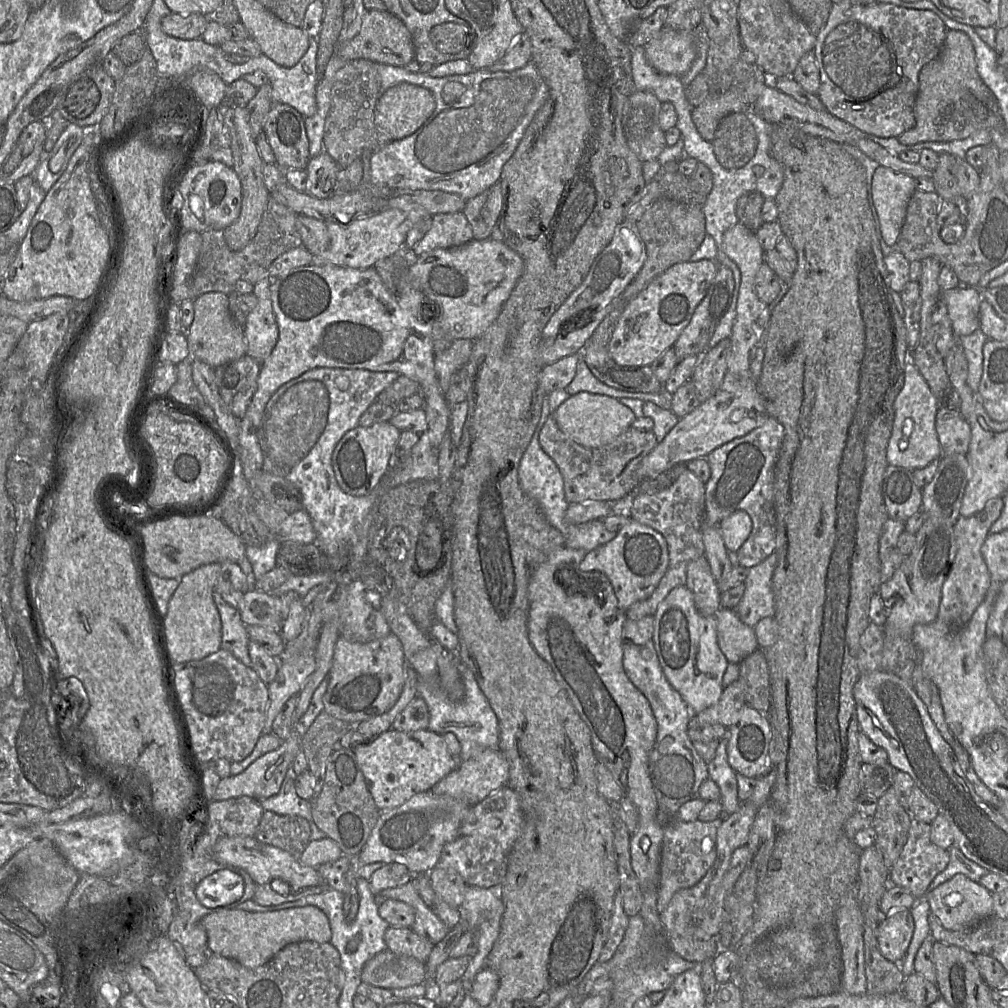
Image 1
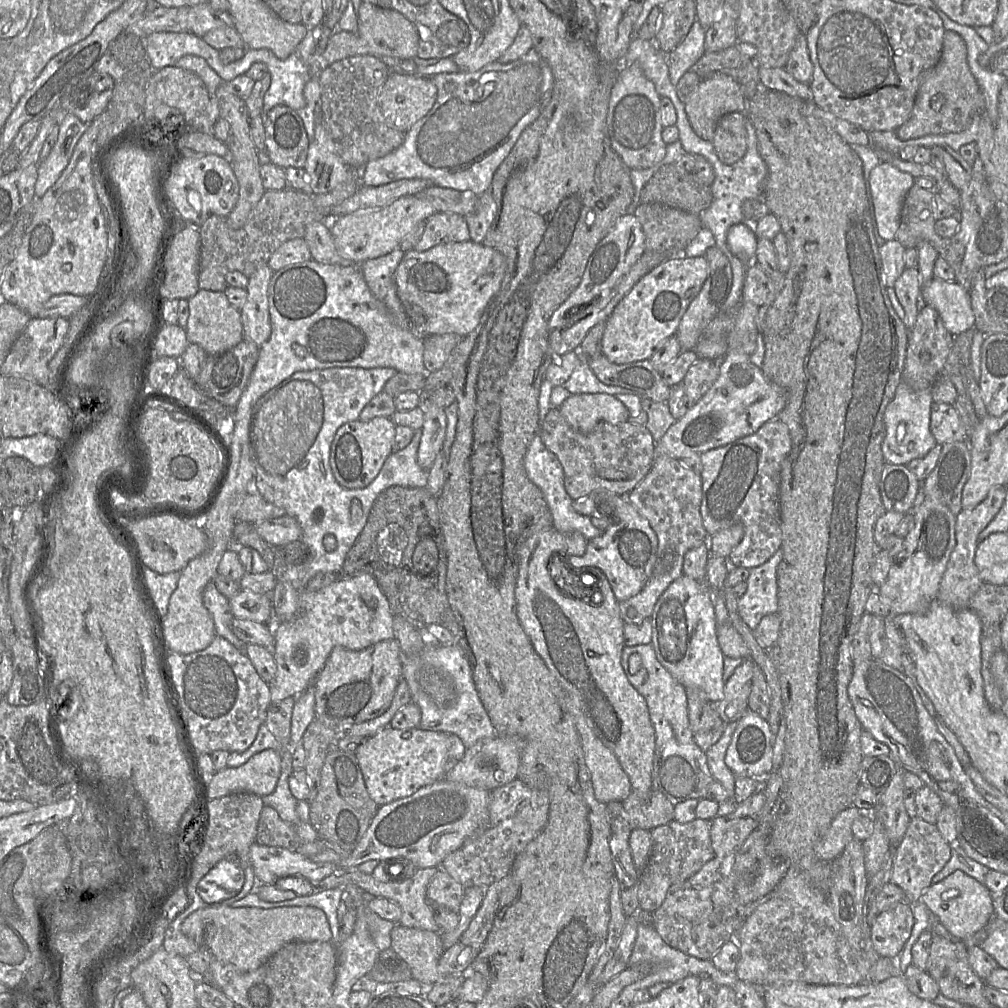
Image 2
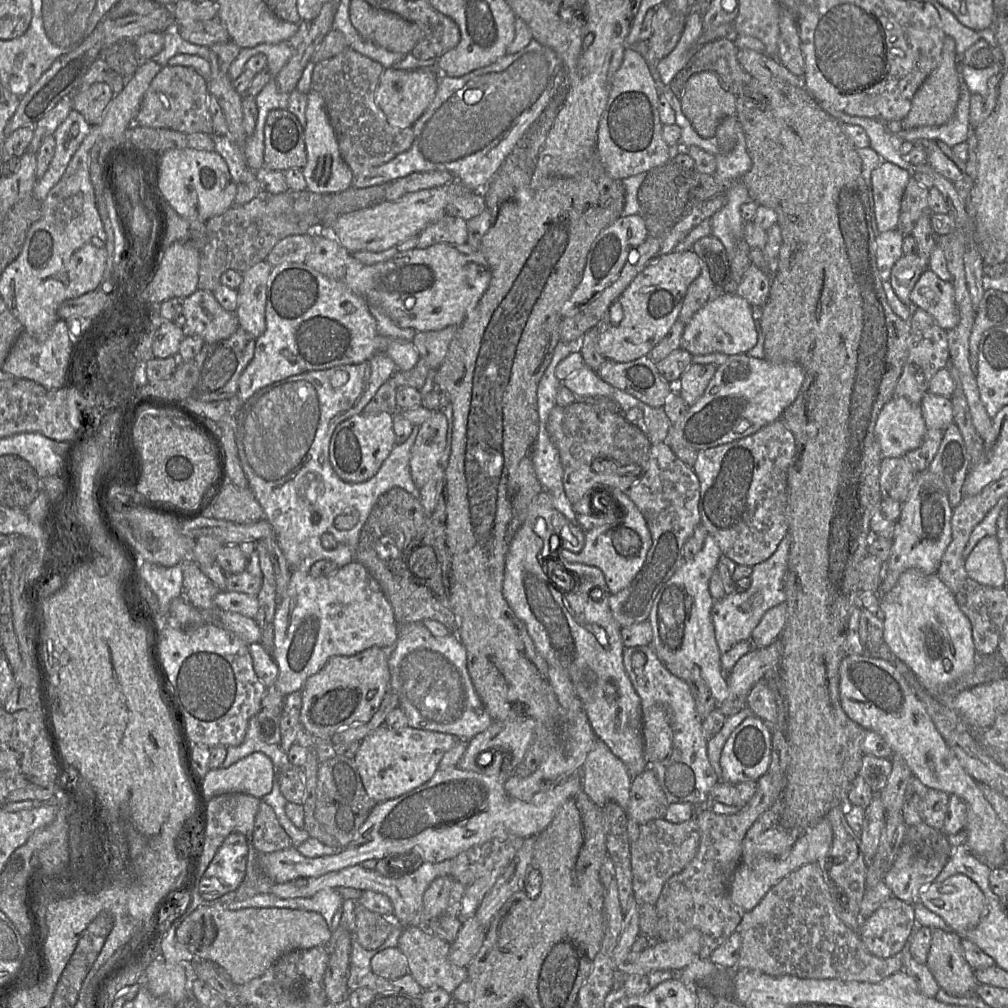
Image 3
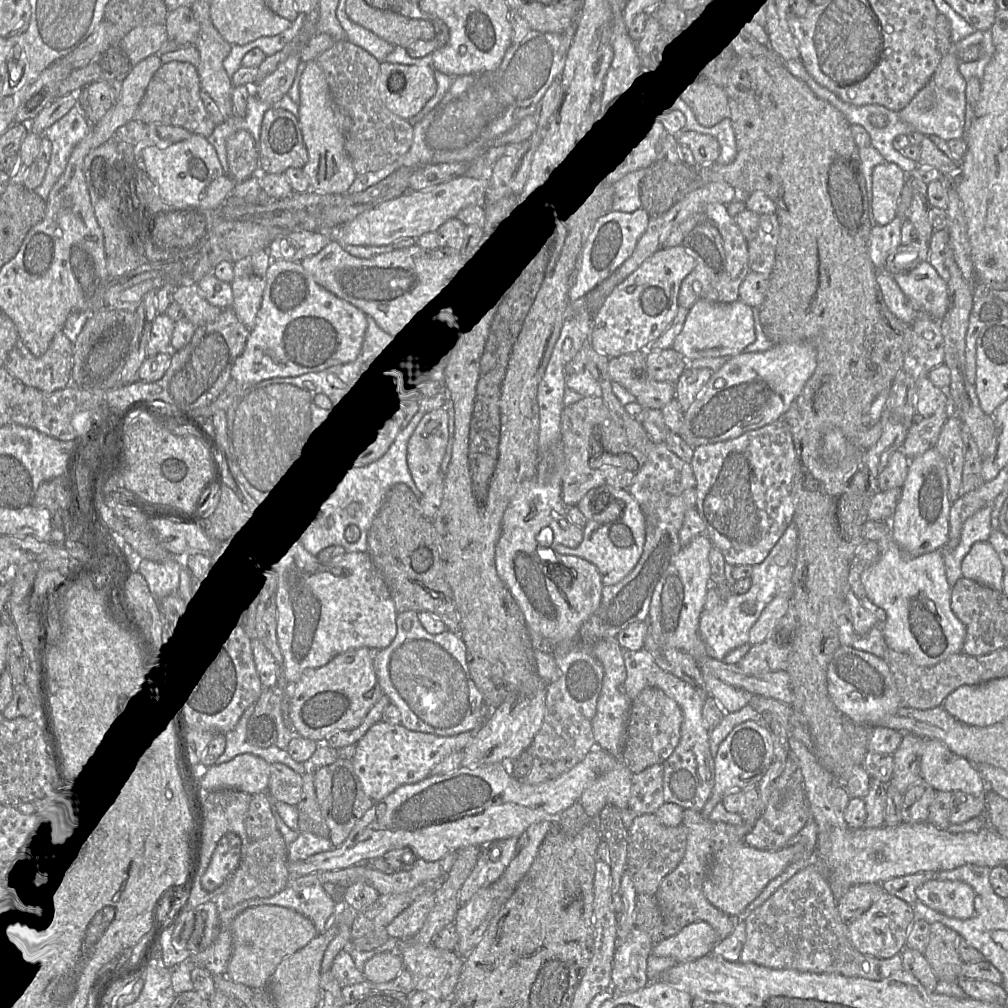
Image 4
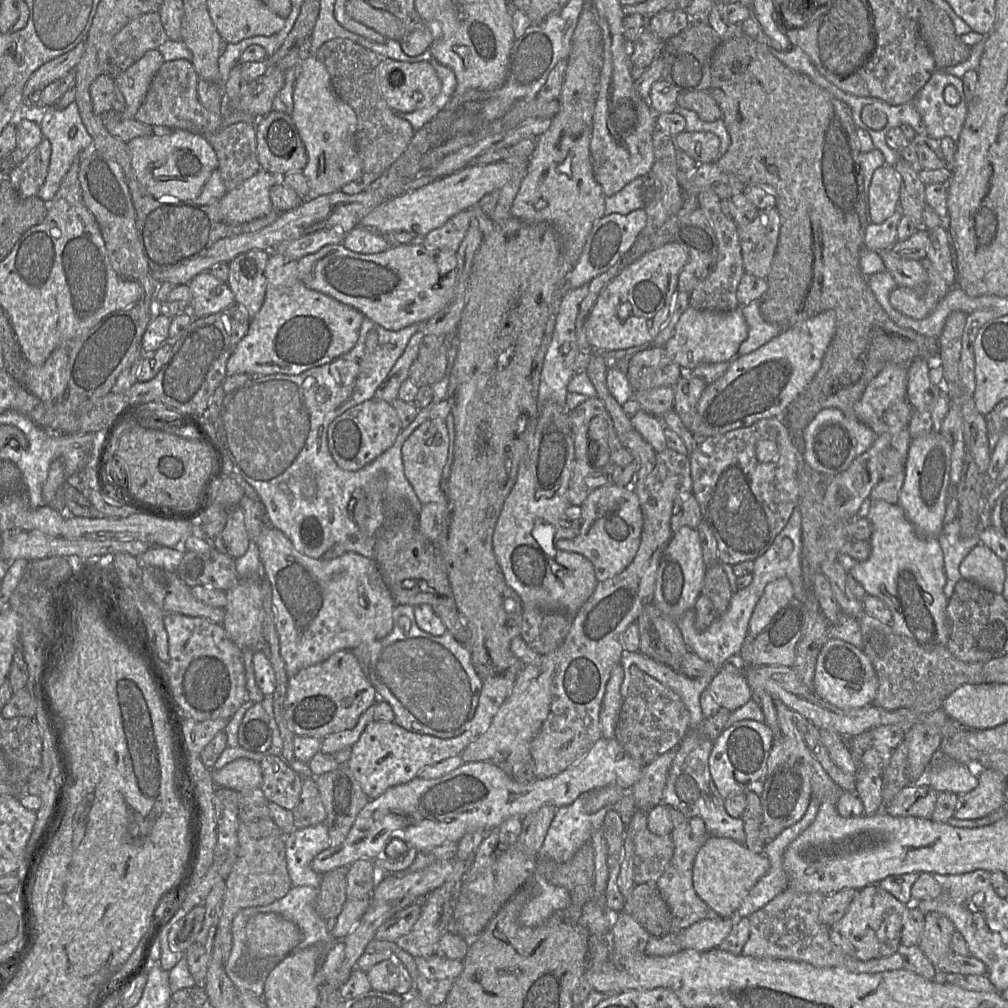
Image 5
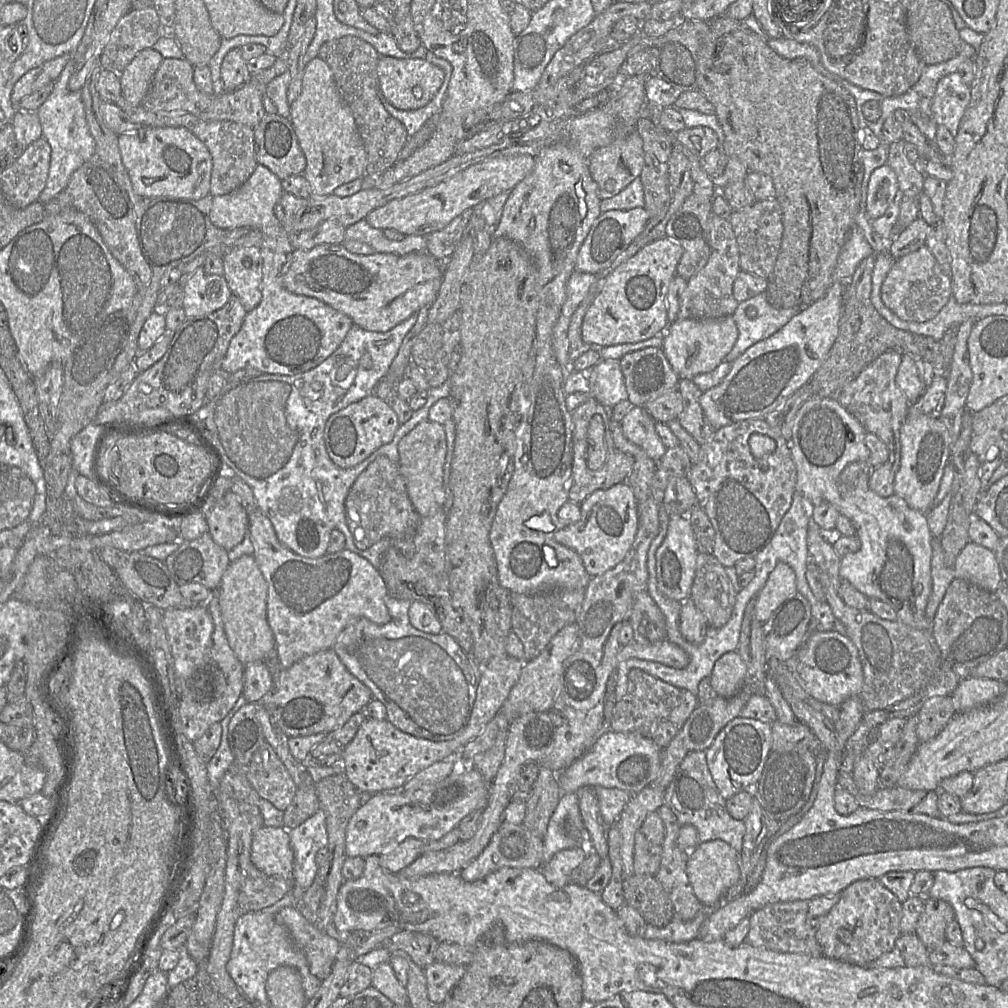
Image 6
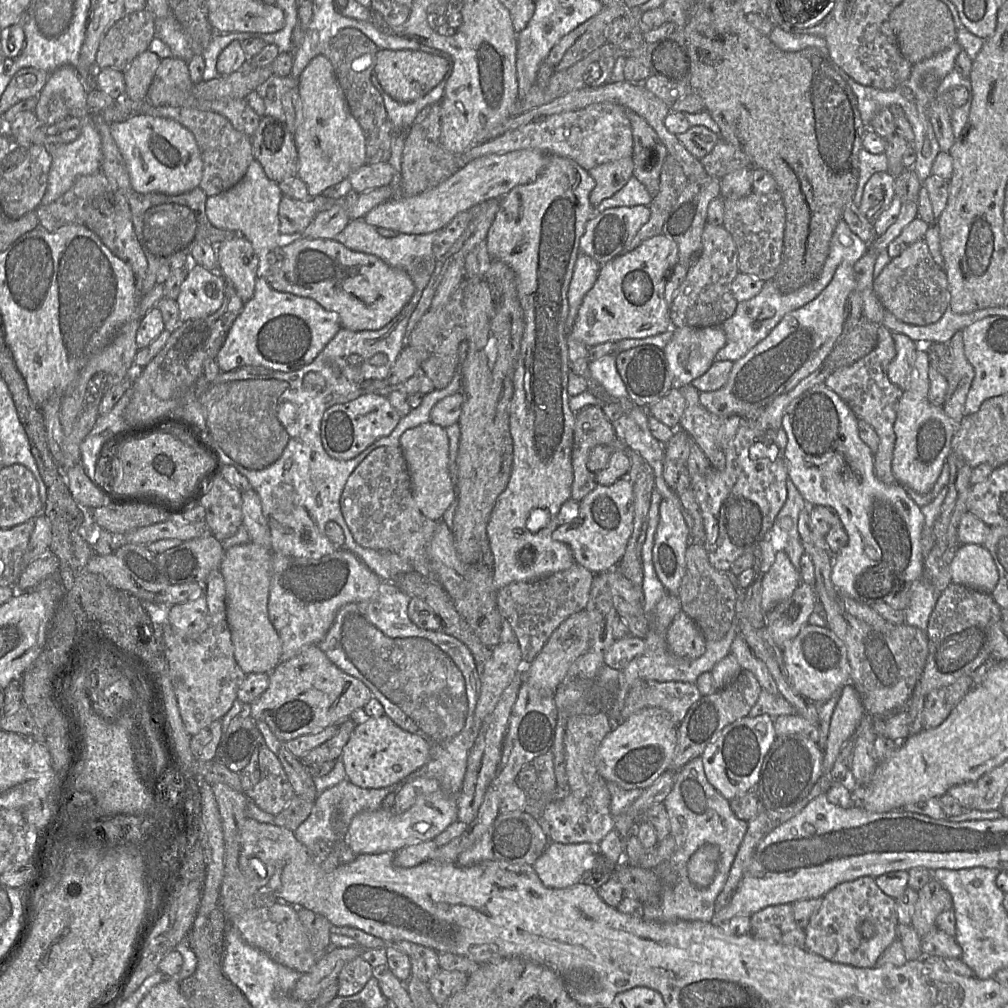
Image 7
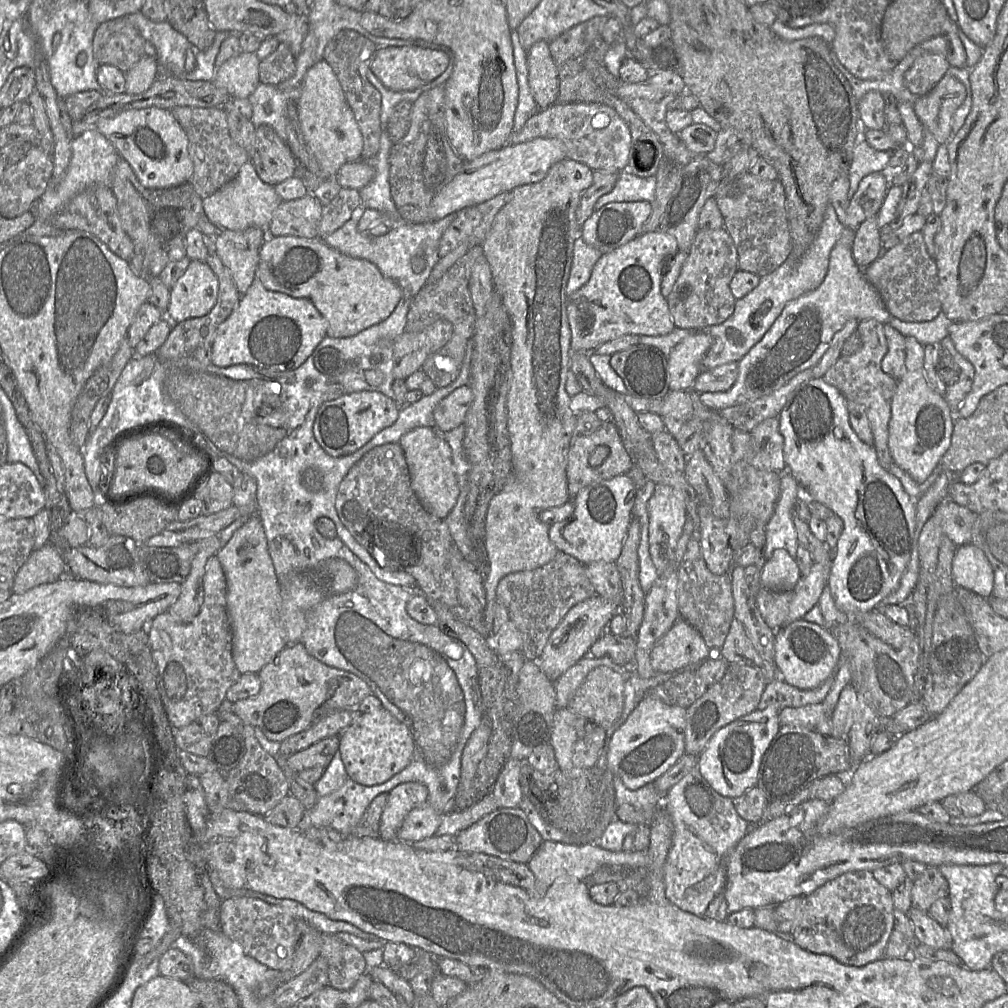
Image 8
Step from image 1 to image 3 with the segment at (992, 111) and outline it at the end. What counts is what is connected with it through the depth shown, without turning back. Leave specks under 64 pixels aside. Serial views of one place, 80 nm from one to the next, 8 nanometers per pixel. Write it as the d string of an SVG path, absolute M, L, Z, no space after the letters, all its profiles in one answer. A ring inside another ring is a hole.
M946 36L942 57L938 67L924 80L912 100L908 115L902 120L902 127L911 129L921 126L941 126L948 123L955 115L960 96L961 75L956 52L956 43Z

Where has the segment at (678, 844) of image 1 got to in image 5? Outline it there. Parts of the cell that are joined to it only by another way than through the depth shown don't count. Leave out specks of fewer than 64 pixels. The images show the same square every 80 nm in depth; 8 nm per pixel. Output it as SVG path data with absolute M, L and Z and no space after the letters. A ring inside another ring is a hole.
M636 811L627 824L627 832L634 844L635 884L656 883L674 854L671 835L659 836L652 833L648 828L647 817L647 811Z

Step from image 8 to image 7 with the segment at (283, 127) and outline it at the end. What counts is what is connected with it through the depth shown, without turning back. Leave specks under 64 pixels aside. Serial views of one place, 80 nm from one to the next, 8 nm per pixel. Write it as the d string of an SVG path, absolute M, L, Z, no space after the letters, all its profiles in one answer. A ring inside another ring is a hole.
M272 76L256 89L256 93L264 99L266 116L272 116L282 122L286 122L286 116L282 105L282 97L289 90L298 87L298 80L290 77Z

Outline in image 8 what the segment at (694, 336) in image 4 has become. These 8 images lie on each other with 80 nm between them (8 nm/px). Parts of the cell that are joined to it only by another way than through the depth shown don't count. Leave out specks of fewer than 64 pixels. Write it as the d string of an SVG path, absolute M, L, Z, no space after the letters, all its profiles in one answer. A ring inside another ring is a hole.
M693 331L681 340L668 355L668 384L669 390L691 390L701 369L701 361L712 344L712 337L702 331Z

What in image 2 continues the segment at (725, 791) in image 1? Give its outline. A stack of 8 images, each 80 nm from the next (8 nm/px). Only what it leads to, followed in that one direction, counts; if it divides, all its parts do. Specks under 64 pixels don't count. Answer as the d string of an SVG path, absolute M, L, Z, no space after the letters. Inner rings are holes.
M738 721L725 724L720 739L705 752L708 766L714 779L723 785L731 800L734 800L736 776L725 764L724 758L737 725Z

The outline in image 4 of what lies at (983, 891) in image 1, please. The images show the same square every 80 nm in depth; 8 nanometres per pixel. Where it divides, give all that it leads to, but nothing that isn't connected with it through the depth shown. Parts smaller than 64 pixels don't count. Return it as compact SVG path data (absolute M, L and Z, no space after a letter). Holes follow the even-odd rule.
M931 879L915 890L918 900L948 917L969 919L975 913L975 892L962 881Z

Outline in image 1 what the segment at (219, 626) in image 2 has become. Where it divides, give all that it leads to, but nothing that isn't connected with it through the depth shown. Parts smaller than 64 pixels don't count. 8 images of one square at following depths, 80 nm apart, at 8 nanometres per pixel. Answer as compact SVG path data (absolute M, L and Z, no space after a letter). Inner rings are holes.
M216 590L213 593L213 600L221 619L221 648L231 652L246 666L252 667L248 651L250 640L247 625L242 621L239 610L228 604Z

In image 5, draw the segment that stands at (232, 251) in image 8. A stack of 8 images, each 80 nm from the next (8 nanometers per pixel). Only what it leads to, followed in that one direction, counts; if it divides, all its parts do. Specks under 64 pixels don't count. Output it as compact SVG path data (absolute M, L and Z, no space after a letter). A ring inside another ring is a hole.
M253 249L237 255L229 265L229 277L227 285L235 296L235 302L243 306L252 319L261 309L266 291L266 278L264 271L269 253L265 250Z

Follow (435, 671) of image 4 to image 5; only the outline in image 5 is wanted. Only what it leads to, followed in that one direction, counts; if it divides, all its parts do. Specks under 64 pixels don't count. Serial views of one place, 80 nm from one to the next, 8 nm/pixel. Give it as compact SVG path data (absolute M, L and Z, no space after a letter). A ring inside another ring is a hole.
M395 604L392 631L386 637L362 643L352 651L376 689L378 699L391 705L394 722L399 726L439 738L456 737L470 726L483 683L472 664L470 649L449 632L434 636L421 630L413 606ZM402 617L410 620L408 631L400 626Z

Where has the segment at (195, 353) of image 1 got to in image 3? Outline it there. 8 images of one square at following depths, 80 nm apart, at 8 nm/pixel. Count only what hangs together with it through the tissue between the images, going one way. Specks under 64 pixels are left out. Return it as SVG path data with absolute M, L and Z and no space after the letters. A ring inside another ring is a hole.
M197 289L181 300L186 318L186 335L196 335L205 343L229 338L239 327L233 312L225 310L212 291Z

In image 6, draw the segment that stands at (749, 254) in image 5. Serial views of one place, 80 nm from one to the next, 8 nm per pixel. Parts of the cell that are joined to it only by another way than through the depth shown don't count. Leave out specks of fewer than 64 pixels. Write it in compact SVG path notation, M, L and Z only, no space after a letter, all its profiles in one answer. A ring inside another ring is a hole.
M777 199L755 201L750 206L733 210L728 221L737 240L741 271L768 279L775 266L783 234L782 210Z

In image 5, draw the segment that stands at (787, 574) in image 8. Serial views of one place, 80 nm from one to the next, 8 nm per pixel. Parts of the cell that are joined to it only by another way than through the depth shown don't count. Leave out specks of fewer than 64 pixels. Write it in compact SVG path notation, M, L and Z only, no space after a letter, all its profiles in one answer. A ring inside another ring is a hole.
M778 578L767 584L751 615L749 635L752 637L758 636L776 613L793 598L794 589L788 578Z

